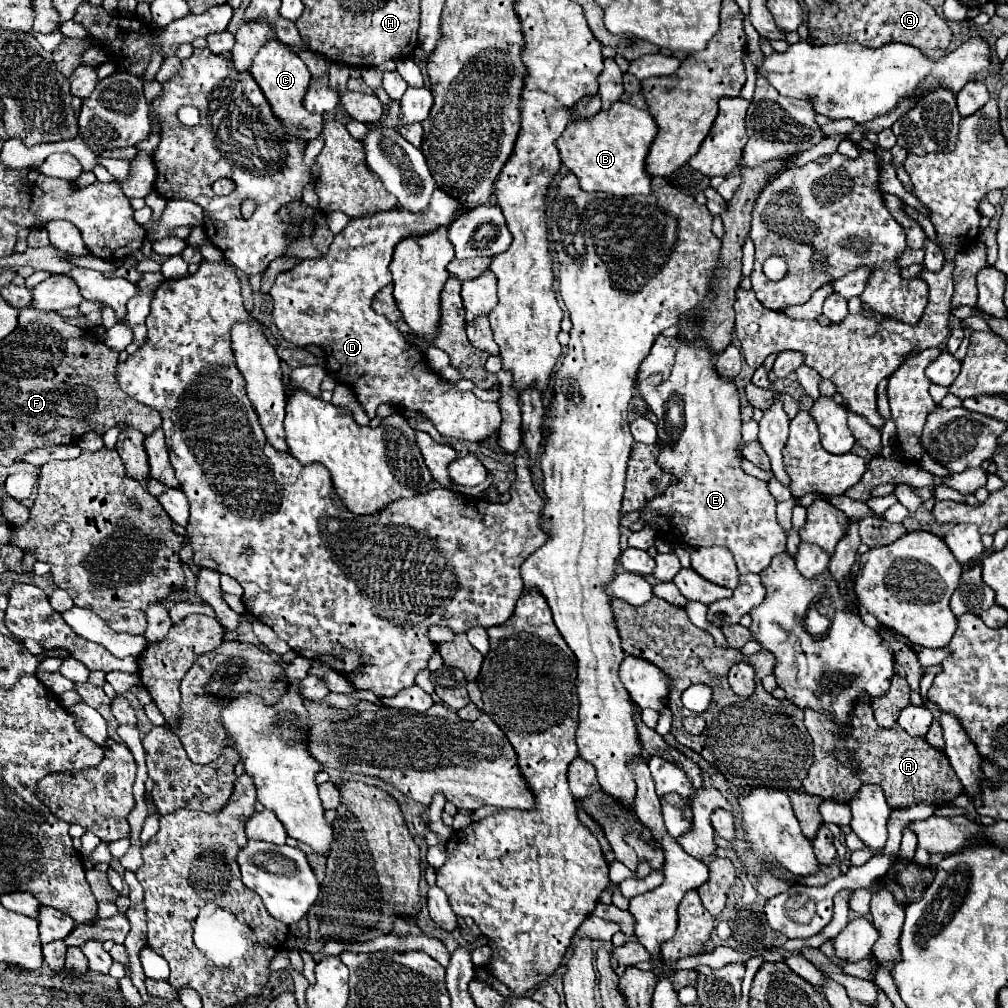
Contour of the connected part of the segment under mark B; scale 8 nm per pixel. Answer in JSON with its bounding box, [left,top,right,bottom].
[558,102,658,196]

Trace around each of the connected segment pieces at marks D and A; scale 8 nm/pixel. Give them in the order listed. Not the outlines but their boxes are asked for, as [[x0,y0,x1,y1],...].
[[270,188,502,442],[804,696,964,810]]

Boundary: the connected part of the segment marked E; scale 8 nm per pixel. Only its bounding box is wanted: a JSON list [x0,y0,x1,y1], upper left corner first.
[632,336,786,574]

